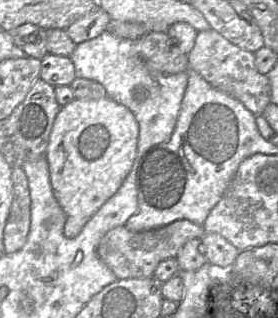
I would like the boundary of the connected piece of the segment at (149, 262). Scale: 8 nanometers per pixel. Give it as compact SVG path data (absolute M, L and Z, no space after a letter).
M189 220L174 221L164 227L153 230L132 232L126 226L119 226L108 231L97 247L99 258L120 279L145 278L152 276L158 264L168 258L175 258L180 249L192 239L201 239L205 234L202 225Z

